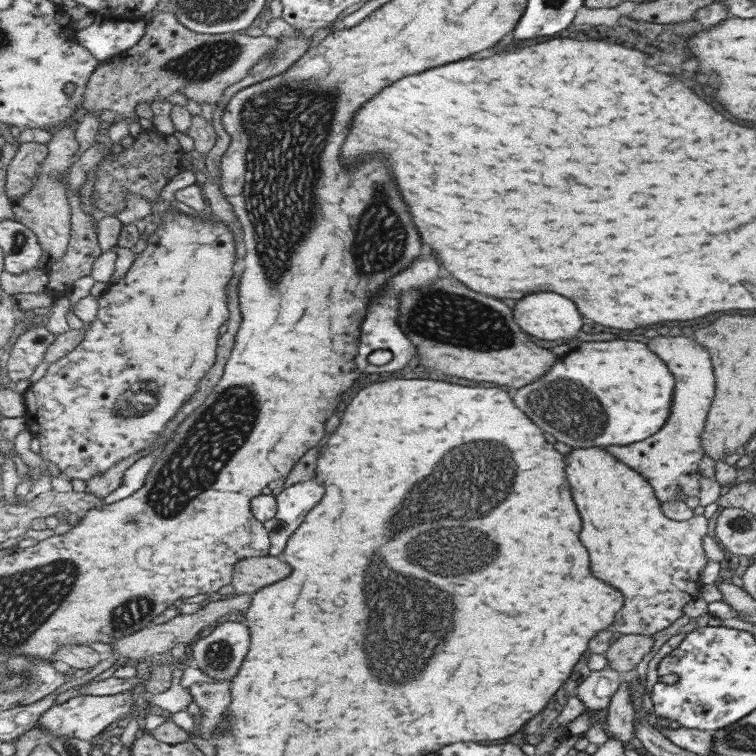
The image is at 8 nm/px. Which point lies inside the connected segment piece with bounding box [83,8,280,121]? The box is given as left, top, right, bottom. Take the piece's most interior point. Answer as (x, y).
(170, 58)

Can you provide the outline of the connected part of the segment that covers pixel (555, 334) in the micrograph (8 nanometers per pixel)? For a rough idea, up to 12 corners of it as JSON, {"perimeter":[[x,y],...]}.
{"perimeter":[[537,292],[515,304],[515,320],[540,340],[581,328],[573,302]]}

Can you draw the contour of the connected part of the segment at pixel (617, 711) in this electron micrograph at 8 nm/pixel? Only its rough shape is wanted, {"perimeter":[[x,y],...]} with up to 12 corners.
{"perimeter":[[629,684],[611,696],[602,727],[626,747],[633,738]]}

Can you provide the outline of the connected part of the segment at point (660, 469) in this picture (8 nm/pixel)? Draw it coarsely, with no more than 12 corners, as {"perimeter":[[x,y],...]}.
{"perimeter":[[693,338],[647,348],[675,378],[669,418],[628,445],[600,446],[659,502],[698,496],[700,434],[714,397]]}

